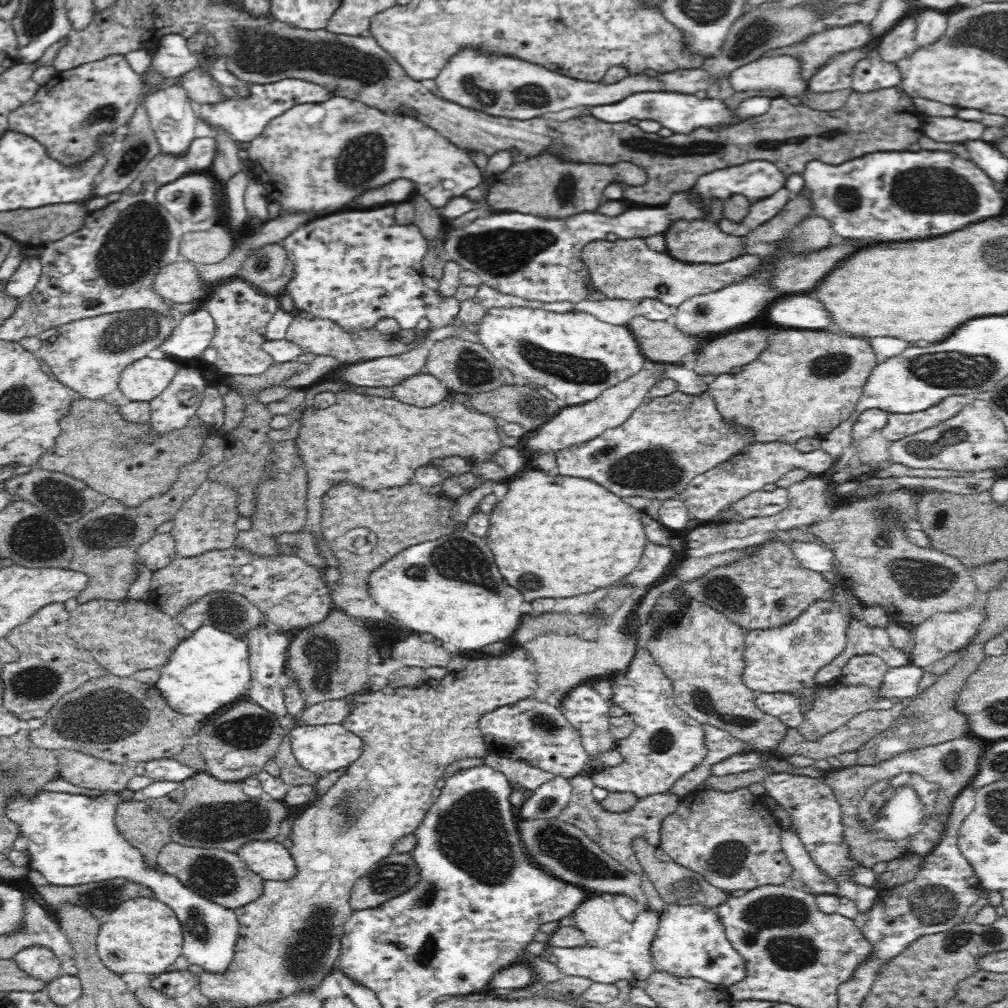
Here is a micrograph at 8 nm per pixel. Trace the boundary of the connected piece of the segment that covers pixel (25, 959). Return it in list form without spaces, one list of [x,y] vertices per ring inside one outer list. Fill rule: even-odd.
[[[42,945],[23,948],[16,954],[14,960],[23,972],[44,981],[45,984],[64,976],[61,959]]]

